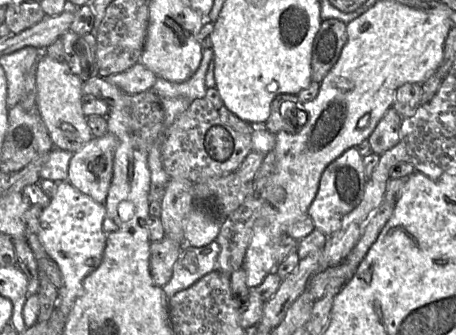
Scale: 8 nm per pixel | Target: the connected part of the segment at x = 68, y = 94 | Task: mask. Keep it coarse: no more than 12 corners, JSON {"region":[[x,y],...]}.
{"region":[[43,55],[37,104],[53,145],[76,153],[92,138],[83,81]]}

